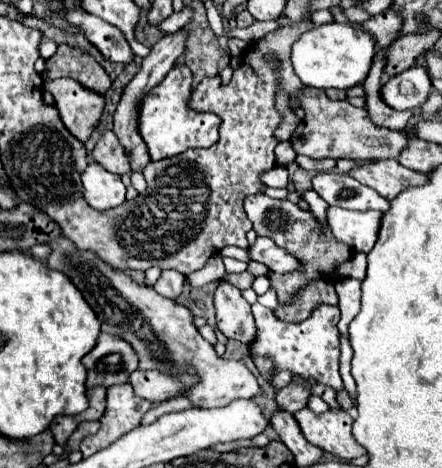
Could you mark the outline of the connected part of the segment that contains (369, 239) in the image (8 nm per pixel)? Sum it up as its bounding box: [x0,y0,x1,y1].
[327,206,383,254]

